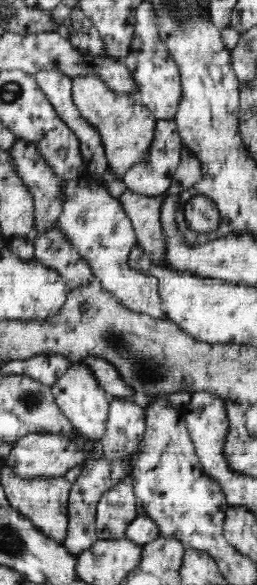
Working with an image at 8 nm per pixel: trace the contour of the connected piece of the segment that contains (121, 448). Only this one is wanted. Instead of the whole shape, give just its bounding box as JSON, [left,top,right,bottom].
[102,399,146,461]

